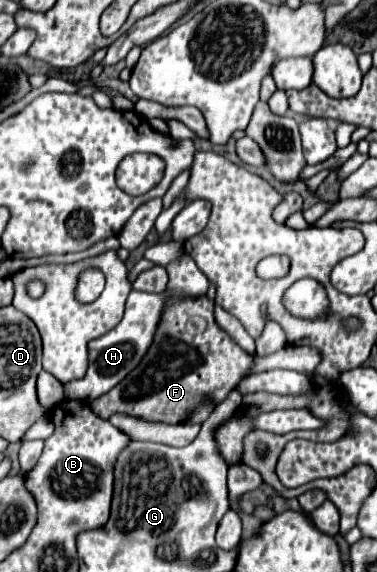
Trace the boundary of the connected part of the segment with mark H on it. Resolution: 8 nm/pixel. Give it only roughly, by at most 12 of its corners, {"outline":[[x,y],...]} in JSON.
{"outline":[[130,292],[122,322],[88,344],[68,398],[92,402],[138,366],[166,294]]}

